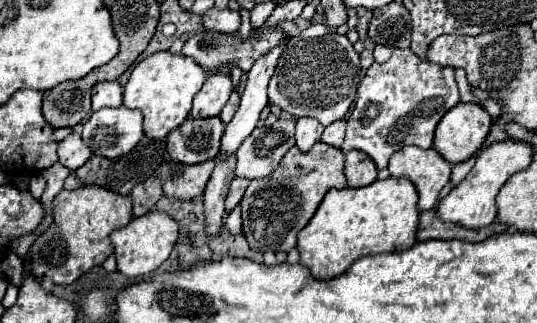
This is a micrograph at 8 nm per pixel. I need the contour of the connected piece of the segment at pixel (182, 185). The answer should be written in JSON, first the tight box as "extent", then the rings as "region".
{"extent":[157,160,215,200],"region":[[[207,160],[201,164],[179,164],[179,162],[163,162],[157,170],[157,176],[163,184],[163,194],[175,196],[181,200],[191,200],[203,194],[207,180],[213,172],[215,162]]]}

